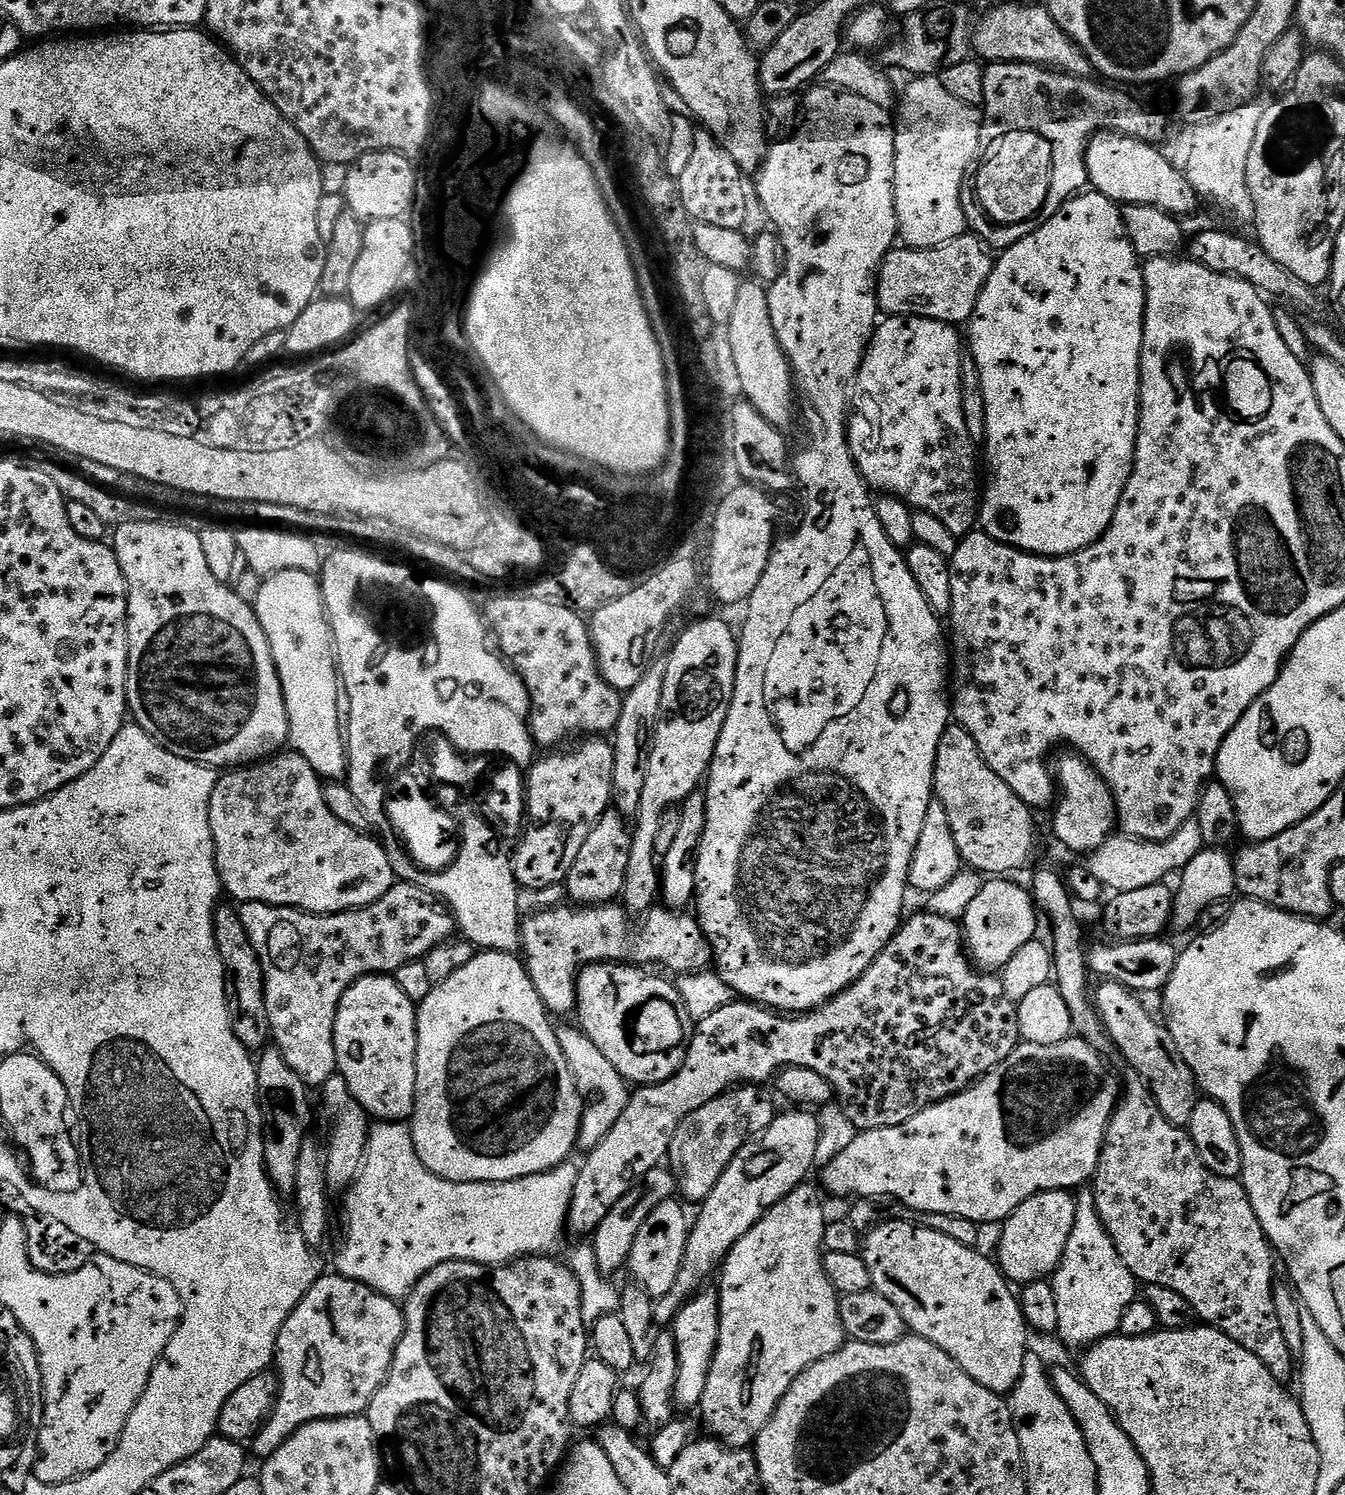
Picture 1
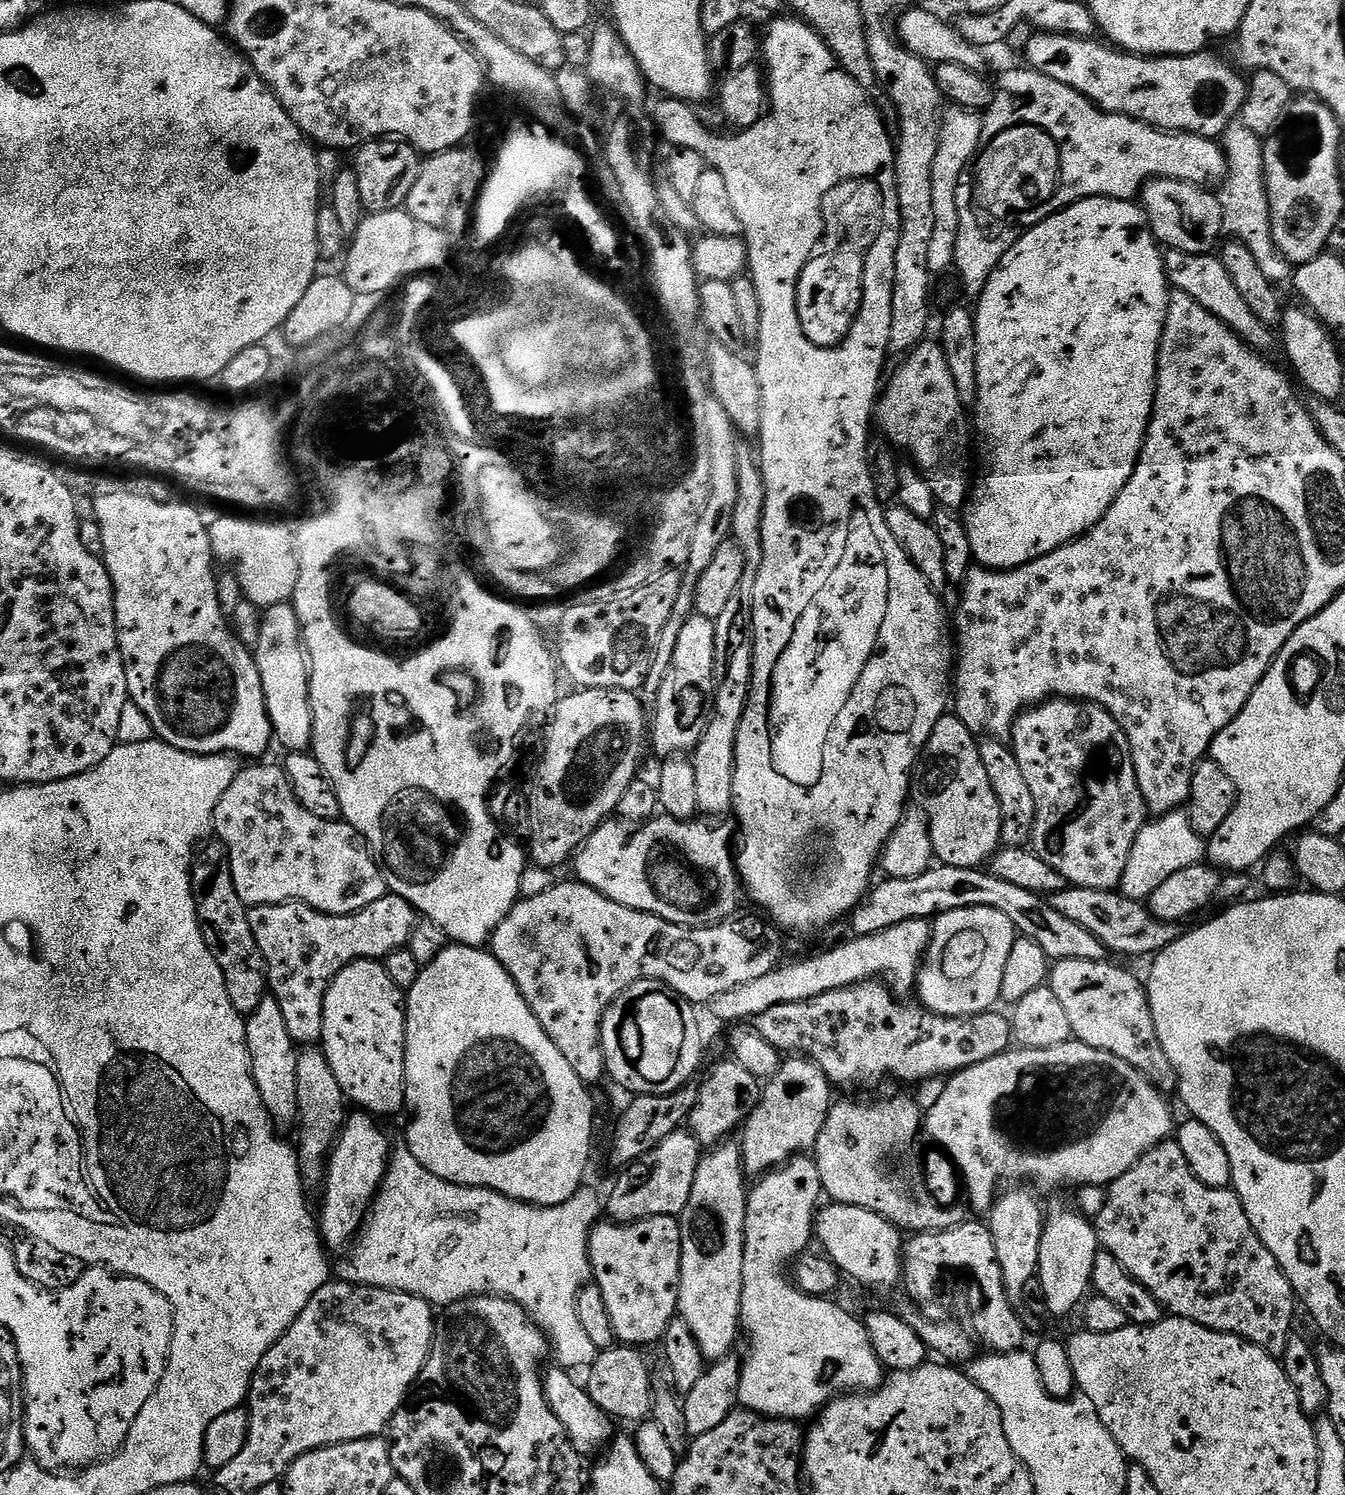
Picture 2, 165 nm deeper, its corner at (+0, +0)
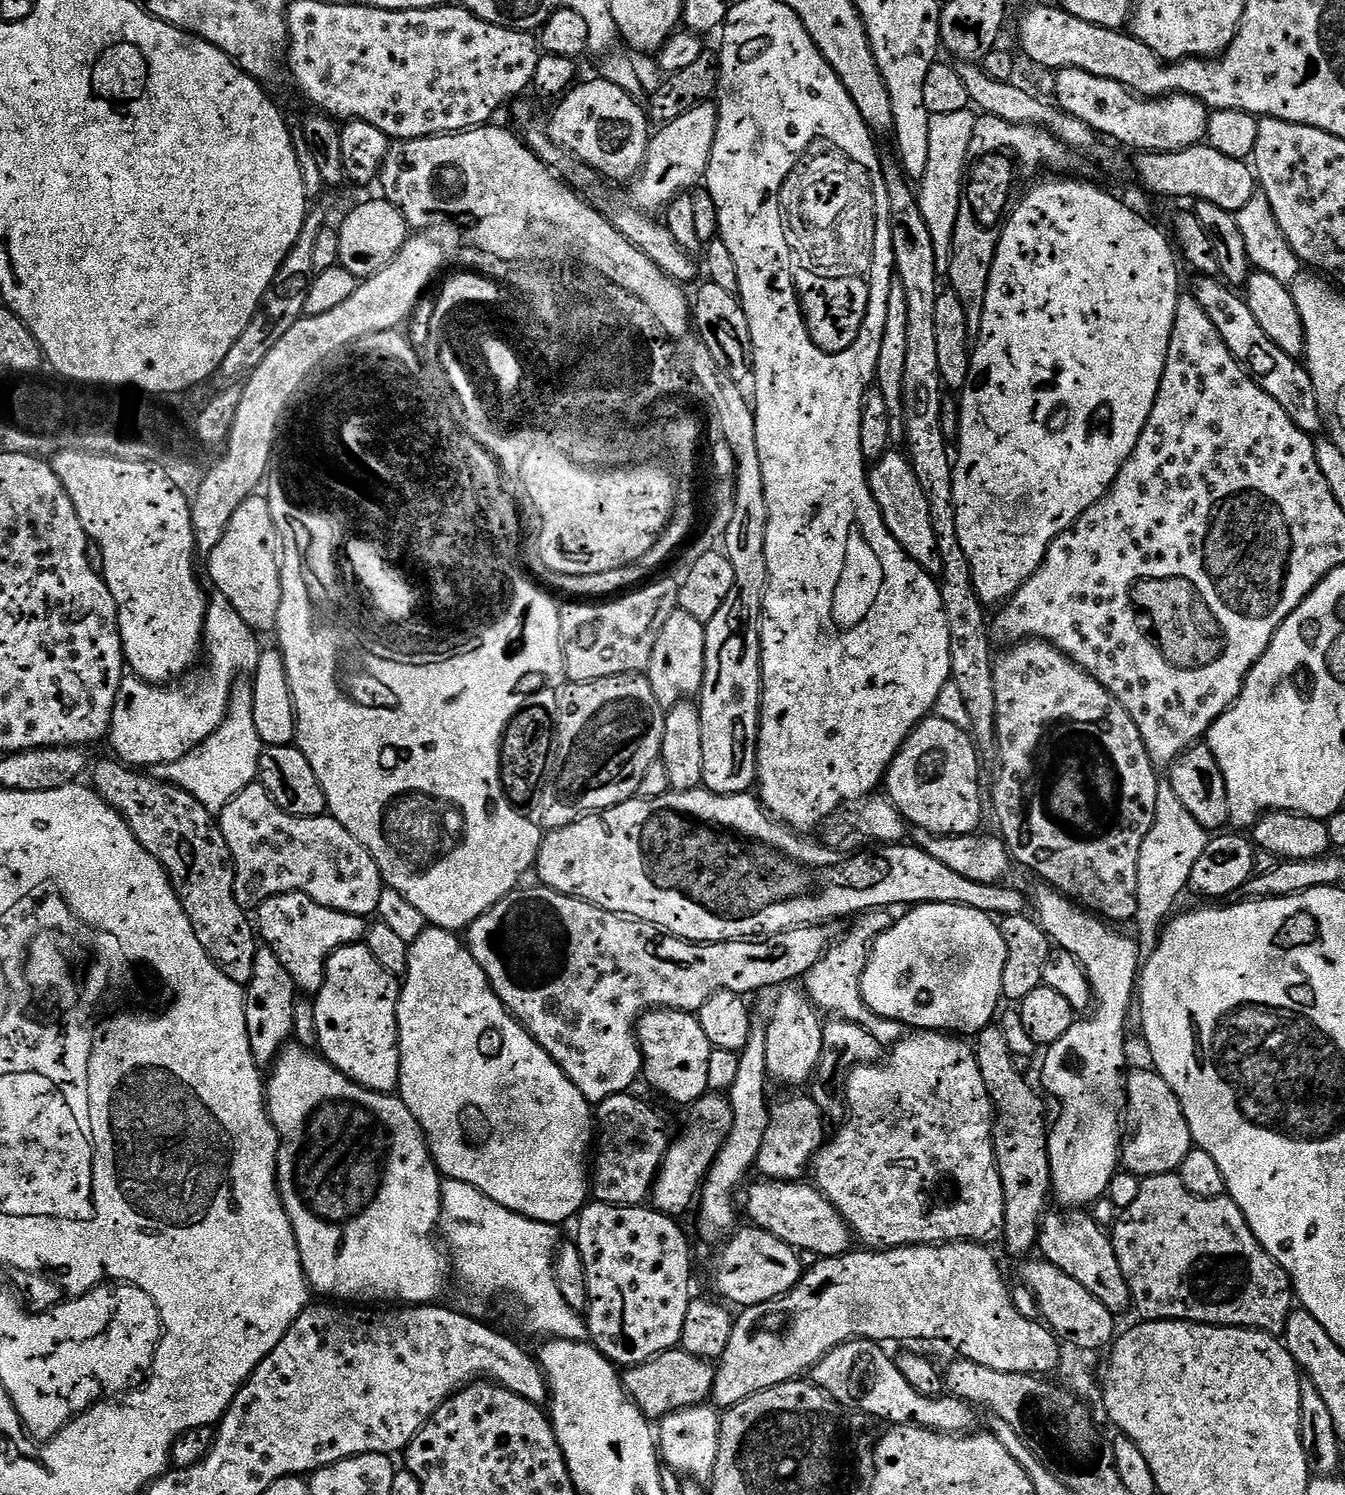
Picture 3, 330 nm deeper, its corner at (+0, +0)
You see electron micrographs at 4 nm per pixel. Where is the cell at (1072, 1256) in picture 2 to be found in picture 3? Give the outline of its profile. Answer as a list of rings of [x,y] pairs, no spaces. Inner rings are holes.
[[[1040,886],[1036,892],[1036,900],[1034,896],[1034,916],[1040,925],[1040,929],[1047,934],[1049,941],[1057,949],[1069,952],[1071,956],[1080,963],[1081,968],[1084,969],[1086,978],[1088,979],[1088,987],[1090,989],[1091,999],[1094,1001],[1094,1007],[1091,1009],[1092,1017],[1089,1020],[1084,1018],[1077,1019],[1076,1023],[1070,1026],[1070,1030],[1066,1030],[1066,1034],[1062,1034],[1062,1038],[1058,1038],[1058,1042],[1047,1045],[1044,1056],[1044,1088],[1043,1091],[1053,1096],[1058,1103],[1061,1104],[1060,1117],[1056,1120],[1056,1125],[1051,1125],[1048,1134],[1048,1161],[1050,1162],[1050,1174],[1052,1175],[1052,1190],[1051,1195],[1054,1197],[1061,1209],[1064,1210],[1084,1210],[1096,1203],[1098,1200],[1105,1199],[1108,1195],[1108,1187],[1111,1180],[1115,1178],[1118,1169],[1122,1164],[1122,1157],[1120,1155],[1120,1145],[1122,1143],[1122,1116],[1116,1113],[1116,1108],[1123,1109],[1126,1104],[1126,1071],[1124,1072],[1124,1027],[1128,1024],[1128,1011],[1133,1011],[1134,1008],[1134,993],[1138,988],[1138,973],[1142,968],[1142,952],[1136,949],[1137,941],[1131,940],[1128,936],[1119,936],[1116,932],[1111,932],[1109,925],[1103,919],[1097,918],[1093,913],[1083,909],[1079,904],[1068,899],[1062,892],[1056,891],[1051,886]]]

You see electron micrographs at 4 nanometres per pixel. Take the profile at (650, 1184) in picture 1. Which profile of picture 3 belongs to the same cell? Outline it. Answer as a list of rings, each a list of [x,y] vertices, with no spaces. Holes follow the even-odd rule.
[[[706,1094],[701,1100],[693,1102],[687,1112],[688,1125],[677,1140],[675,1137],[669,1143],[650,1193],[651,1207],[673,1218],[680,1218],[691,1204],[693,1207],[697,1203],[710,1166],[714,1158],[718,1158],[718,1150],[722,1150],[730,1134],[730,1126],[734,1124],[734,1110],[724,1094]]]

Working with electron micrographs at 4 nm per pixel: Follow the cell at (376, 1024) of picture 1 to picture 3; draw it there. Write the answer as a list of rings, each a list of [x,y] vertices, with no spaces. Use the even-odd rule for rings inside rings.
[[[367,943],[339,948],[329,958],[324,984],[314,996],[317,1042],[324,1059],[363,1088],[395,1093],[400,1082],[400,1035],[396,1021],[399,1001],[397,977],[378,966],[378,958],[370,954]]]

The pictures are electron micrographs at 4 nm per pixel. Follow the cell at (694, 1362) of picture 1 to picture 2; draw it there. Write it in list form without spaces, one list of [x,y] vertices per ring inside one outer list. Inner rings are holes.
[[[739,1143],[718,1144],[701,1155],[700,1165],[694,1174],[694,1186],[690,1190],[690,1202],[686,1202],[686,1210],[678,1217],[682,1234],[682,1266],[676,1310],[679,1319],[690,1326],[690,1334],[698,1338],[698,1348],[708,1362],[724,1360],[733,1355],[732,1347],[735,1346],[736,1339],[741,1339],[742,1336],[742,1258],[749,1191],[750,1184],[746,1179]]]

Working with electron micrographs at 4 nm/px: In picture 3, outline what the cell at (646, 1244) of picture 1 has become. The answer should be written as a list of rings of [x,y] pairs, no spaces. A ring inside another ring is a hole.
[[[588,1202],[575,1217],[575,1224],[574,1243],[582,1254],[582,1266],[586,1270],[586,1323],[592,1347],[624,1370],[673,1351],[682,1338],[686,1306],[694,1299],[692,1252],[683,1230],[676,1225],[679,1223],[651,1206],[618,1208],[615,1204]]]

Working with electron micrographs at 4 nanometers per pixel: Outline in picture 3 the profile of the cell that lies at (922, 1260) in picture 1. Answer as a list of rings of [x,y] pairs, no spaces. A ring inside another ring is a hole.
[[[761,1179],[760,1184],[749,1183],[748,1197],[743,1197],[742,1208],[748,1211],[748,1216],[755,1227],[766,1230],[774,1234],[774,1238],[782,1238],[790,1247],[799,1250],[801,1253],[813,1252],[813,1257],[823,1258],[826,1256],[843,1256],[845,1252],[853,1247],[854,1237],[851,1228],[848,1227],[838,1214],[832,1203],[811,1183],[805,1182],[785,1182],[783,1180]]]

